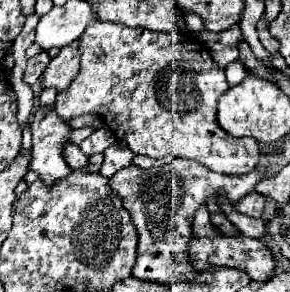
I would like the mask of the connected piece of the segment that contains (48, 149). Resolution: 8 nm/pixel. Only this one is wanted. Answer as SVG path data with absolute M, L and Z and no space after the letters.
M39 108L31 122L33 132L33 158L29 170L37 172L45 184L71 174L63 150L71 136L71 126L61 120L55 108Z

